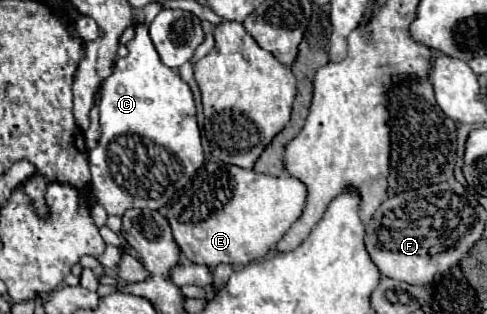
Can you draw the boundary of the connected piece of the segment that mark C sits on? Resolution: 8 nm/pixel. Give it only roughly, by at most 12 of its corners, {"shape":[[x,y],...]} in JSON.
{"shape":[[147,25],[101,87],[85,193],[161,209],[203,165],[189,85]]}

